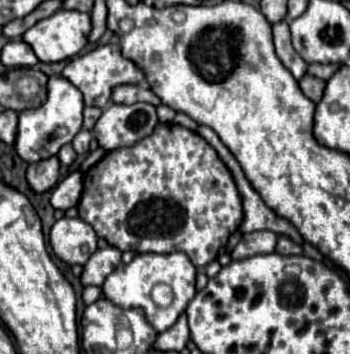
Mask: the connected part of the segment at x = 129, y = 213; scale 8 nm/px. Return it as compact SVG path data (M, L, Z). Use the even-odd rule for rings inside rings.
M159 123L155 127L155 133L151 133L137 145L107 153L85 173L83 185L85 189L77 207L79 217L95 229L97 237L103 237L111 247L119 251L183 251L199 269L217 259L217 253L227 243L229 235L235 233L243 223L241 195L225 163L203 137L175 123Z

